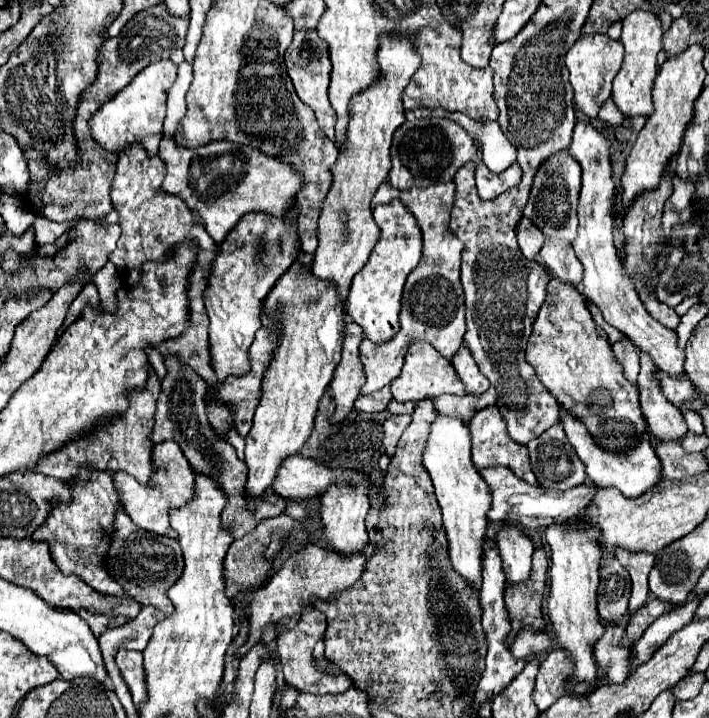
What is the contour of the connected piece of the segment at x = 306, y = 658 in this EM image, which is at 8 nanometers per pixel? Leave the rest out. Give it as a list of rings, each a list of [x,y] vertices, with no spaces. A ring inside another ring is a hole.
[[[305,607],[297,625],[293,629],[277,629],[277,655],[279,655],[279,665],[283,669],[283,679],[287,687],[293,687],[297,691],[305,693],[333,693],[333,691],[347,691],[351,687],[349,677],[329,677],[325,673],[319,673],[313,667],[313,647],[319,639],[323,639],[327,627],[327,619],[323,613],[319,613],[313,607]]]

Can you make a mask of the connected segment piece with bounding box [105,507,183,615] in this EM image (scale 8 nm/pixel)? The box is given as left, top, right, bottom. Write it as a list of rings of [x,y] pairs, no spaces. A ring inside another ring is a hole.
[[[117,507],[111,545],[105,553],[105,571],[109,573],[111,579],[115,579],[123,587],[123,591],[131,599],[139,601],[141,605],[153,605],[161,609],[165,615],[171,613],[173,605],[169,603],[165,591],[173,585],[173,581],[181,577],[181,567],[183,567],[181,549],[175,539],[139,529],[135,523],[131,523],[125,511]]]

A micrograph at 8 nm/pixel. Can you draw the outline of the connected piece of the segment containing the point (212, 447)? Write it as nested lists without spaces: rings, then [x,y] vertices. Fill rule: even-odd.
[[[175,355],[165,357],[165,367],[167,375],[161,381],[161,393],[157,399],[157,409],[155,409],[155,425],[151,431],[153,443],[161,441],[175,441],[183,455],[187,457],[189,465],[197,471],[205,471],[207,475],[213,475],[217,483],[227,491],[229,495],[229,507],[225,507],[225,525],[231,527],[231,535],[235,539],[241,539],[245,533],[253,531],[261,521],[273,518],[281,513],[285,513],[289,501],[279,500],[275,503],[260,501],[257,503],[254,512],[249,511],[249,499],[247,499],[247,465],[237,457],[235,449],[231,443],[219,439],[205,417],[205,393],[207,393],[207,383],[185,363],[181,363]]]

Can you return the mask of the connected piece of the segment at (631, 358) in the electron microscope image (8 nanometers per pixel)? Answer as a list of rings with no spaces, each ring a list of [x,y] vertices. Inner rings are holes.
[[[629,339],[617,341],[613,345],[613,355],[617,359],[617,363],[623,365],[623,375],[627,381],[631,381],[633,385],[637,385],[637,375],[639,375],[639,351],[633,347],[633,343]]]

